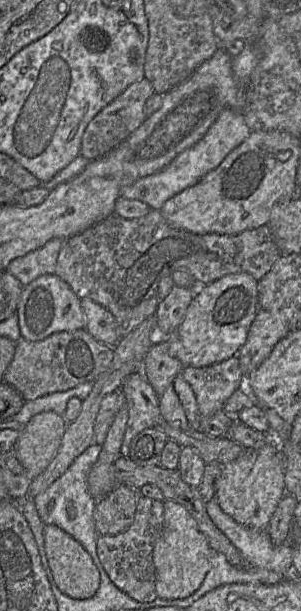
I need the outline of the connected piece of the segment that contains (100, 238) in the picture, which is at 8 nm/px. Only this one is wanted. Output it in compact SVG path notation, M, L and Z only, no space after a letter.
M151 209L145 216L136 219L125 219L112 214L83 232L67 238L59 251L54 274L66 282L80 299L92 299L106 308L116 321L118 336L123 338L155 314L159 303L157 288L163 276L175 270L184 270L193 275L199 286L236 273L247 273L260 280L279 257L280 252L268 224L237 235L201 235L174 227L160 211Z

